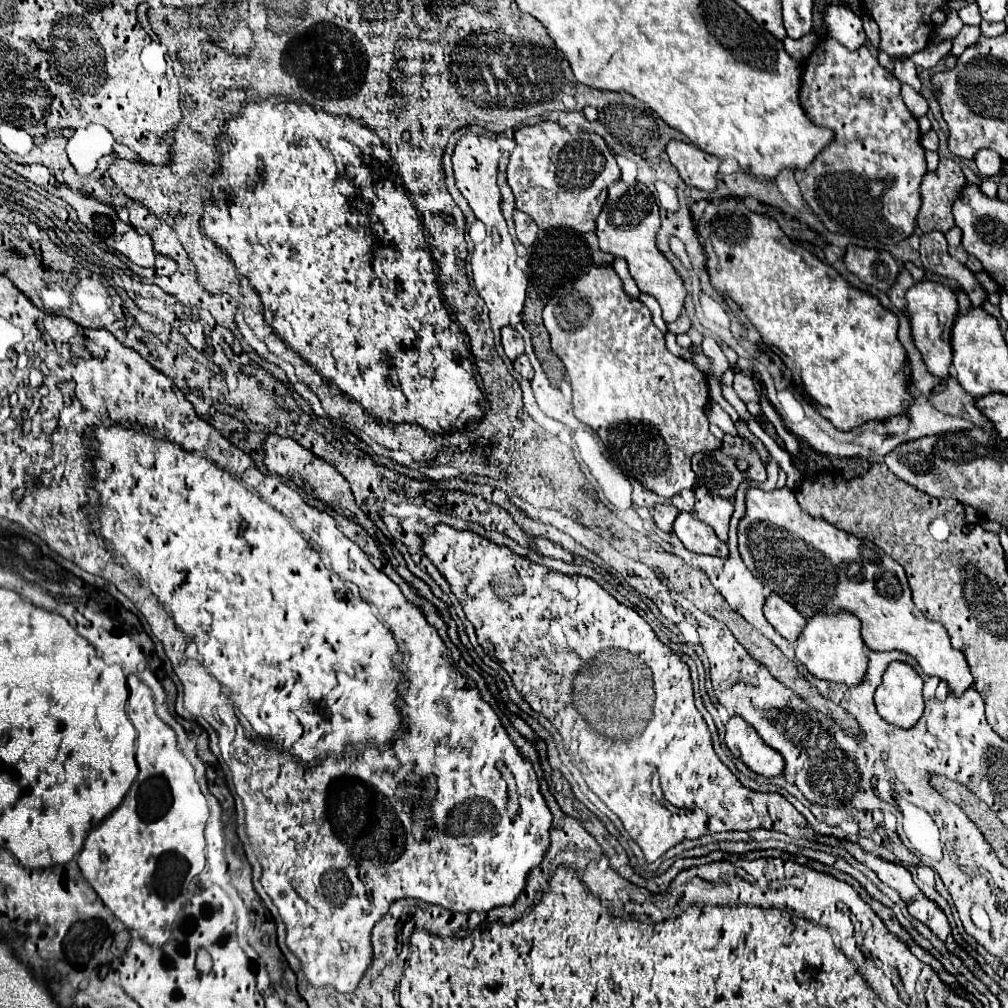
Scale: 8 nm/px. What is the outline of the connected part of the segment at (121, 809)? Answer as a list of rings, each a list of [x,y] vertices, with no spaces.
[[[128,675],[130,697],[126,703],[128,717],[138,731],[136,739],[136,761],[138,761],[138,777],[128,789],[124,801],[102,821],[98,823],[86,837],[84,849],[78,855],[78,867],[84,879],[94,887],[104,905],[128,927],[140,933],[140,937],[160,947],[170,937],[170,927],[186,903],[188,885],[196,877],[192,873],[200,873],[204,869],[204,823],[208,819],[206,797],[202,795],[194,767],[182,755],[176,745],[176,733],[168,727],[154,711],[154,701],[150,689],[136,677]]]

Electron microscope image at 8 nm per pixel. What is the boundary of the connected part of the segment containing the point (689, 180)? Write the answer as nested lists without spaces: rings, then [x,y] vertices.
[[[676,139],[668,141],[666,153],[686,185],[704,191],[716,189],[716,173],[720,165],[718,157],[702,151],[694,143],[684,143]]]

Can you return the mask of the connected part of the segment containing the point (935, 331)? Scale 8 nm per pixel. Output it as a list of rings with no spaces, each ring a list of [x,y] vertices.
[[[924,279],[914,283],[910,291],[906,291],[906,311],[908,321],[912,329],[912,339],[916,349],[922,353],[922,359],[928,367],[928,371],[936,377],[950,375],[952,365],[952,347],[950,347],[950,329],[954,323],[954,317],[958,313],[958,301],[956,295],[948,285]]]

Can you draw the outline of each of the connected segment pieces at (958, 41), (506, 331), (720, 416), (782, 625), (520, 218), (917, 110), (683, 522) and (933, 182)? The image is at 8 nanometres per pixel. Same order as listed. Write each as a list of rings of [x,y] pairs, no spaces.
[[[964,25],[962,31],[960,31],[960,35],[952,41],[952,55],[960,57],[966,47],[970,47],[970,45],[976,43],[978,37],[980,37],[980,29],[978,29],[978,27],[974,27],[974,25]]]
[[[504,327],[502,329],[502,347],[506,355],[514,361],[518,355],[524,353],[524,339],[514,327]]]
[[[714,401],[708,403],[708,407],[706,407],[706,417],[708,417],[710,423],[718,425],[724,433],[728,433],[728,435],[736,435],[734,421],[730,419],[730,415],[728,415],[728,413],[718,405],[718,403],[714,403]]]
[[[770,593],[764,601],[764,615],[770,625],[786,639],[796,639],[806,625],[806,619],[798,613],[798,609],[774,593]]]
[[[514,211],[514,223],[516,223],[516,237],[518,241],[528,247],[536,241],[536,233],[538,233],[538,225],[522,211]]]
[[[902,85],[902,97],[904,97],[906,107],[912,111],[912,115],[916,115],[916,117],[926,115],[926,111],[928,111],[926,99],[922,95],[918,95],[910,85]]]
[[[686,511],[678,513],[674,521],[674,533],[688,551],[708,553],[718,557],[728,555],[728,545],[722,543],[718,535],[714,535],[714,529],[706,527],[706,523],[702,523],[694,513],[686,513]]]
[[[942,157],[934,173],[926,173],[920,185],[922,207],[918,211],[918,227],[924,233],[942,231],[954,227],[952,203],[966,183],[960,165],[954,159]]]

